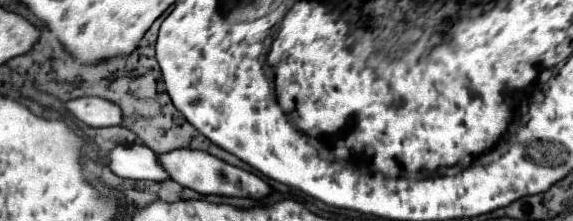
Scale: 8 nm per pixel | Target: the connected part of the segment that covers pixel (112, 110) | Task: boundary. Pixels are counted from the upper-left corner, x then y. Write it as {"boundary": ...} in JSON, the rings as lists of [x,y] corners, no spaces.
{"boundary":[[[77,98],[67,102],[67,108],[89,126],[121,126],[123,122],[121,108],[105,98]]]}

